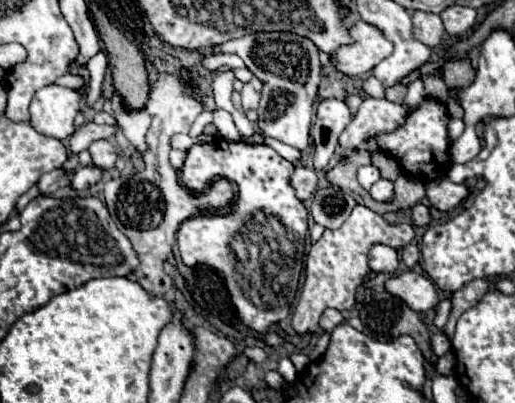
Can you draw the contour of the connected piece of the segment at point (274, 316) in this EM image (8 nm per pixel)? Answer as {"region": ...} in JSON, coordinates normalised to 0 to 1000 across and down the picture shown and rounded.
{"region":[[[429,340],[410,355],[383,355],[363,375],[359,409],[351,419],[351,449],[363,469],[379,479],[394,479],[414,444],[433,439],[460,459],[460,484],[437,529],[386,529],[351,553],[344,573],[348,633],[363,663],[398,658],[433,682],[437,712],[445,722],[449,752],[460,767],[464,792],[483,816],[515,826],[526,801],[542,801],[565,772],[565,752],[573,742],[573,722],[581,707],[581,682],[588,672],[588,623],[592,623],[592,583],[596,583],[596,519],[573,489],[565,469],[565,419],[569,404],[550,395],[522,360],[487,360],[476,350],[437,350]]]}

